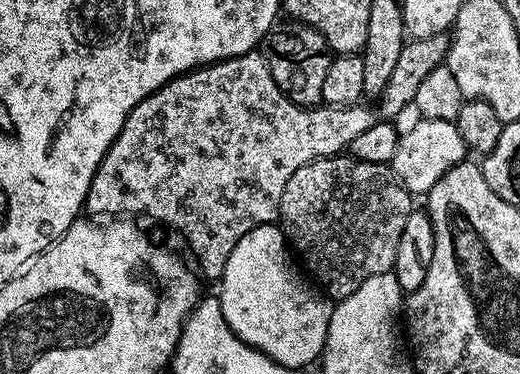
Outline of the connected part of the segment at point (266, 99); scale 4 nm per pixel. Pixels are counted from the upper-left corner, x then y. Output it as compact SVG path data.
M446 33L404 41L401 56L397 59L396 67L393 68L393 76L389 76L389 84L385 84L385 88L377 96L379 107L375 110L376 115L369 107L363 106L364 104L354 106L328 106L326 104L302 106L293 100L289 100L289 96L280 88L277 80L273 80L273 76L269 72L269 64L264 60L262 53L259 52L233 56L220 62L212 62L210 66L201 66L198 70L189 70L186 74L178 74L176 78L163 85L160 90L153 92L145 100L141 100L141 104L137 104L133 108L133 112L129 112L117 140L113 140L109 152L105 152L101 164L89 184L89 192L85 203L86 209L88 211L91 209L95 214L107 214L103 216L148 214L149 217L156 218L157 221L164 222L167 226L176 226L187 237L187 246L191 249L192 256L195 257L196 263L194 262L194 265L197 267L198 273L204 279L206 279L205 277L215 278L214 280L222 279L225 264L229 260L229 252L233 252L233 248L237 248L237 240L241 240L241 236L245 236L245 232L249 232L258 226L274 223L278 219L281 192L285 192L285 184L289 184L289 176L293 176L293 172L297 172L297 168L305 168L305 164L309 164L318 158L333 158L342 155L344 151L350 148L353 140L357 139L361 132L366 132L374 126L377 119L397 119L398 114L406 106L414 103L417 88L421 88L421 80L425 80L425 76L429 76L429 72L433 72L433 68L446 63L450 47L451 39Z

